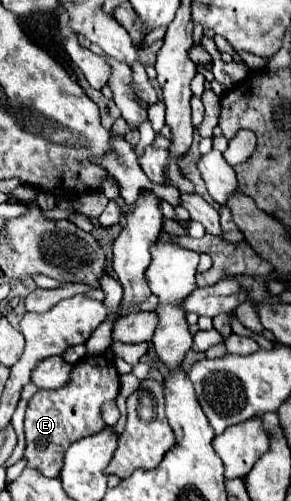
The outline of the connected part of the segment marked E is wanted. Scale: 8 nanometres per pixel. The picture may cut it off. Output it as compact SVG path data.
M105 354L81 358L73 366L69 382L65 386L55 390L37 390L31 396L25 414L25 458L29 466L39 468L47 476L59 476L65 448L71 446L75 440L97 434L105 428L105 422L101 418L101 406L105 402L115 402L117 394L119 374L113 366L113 360L109 360Z

